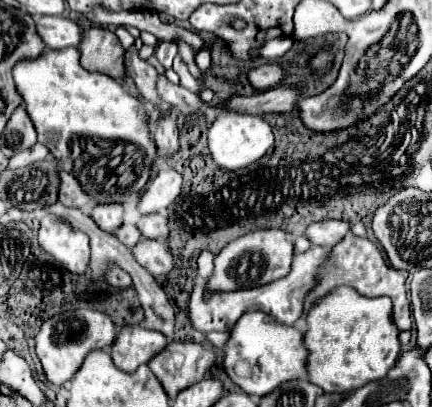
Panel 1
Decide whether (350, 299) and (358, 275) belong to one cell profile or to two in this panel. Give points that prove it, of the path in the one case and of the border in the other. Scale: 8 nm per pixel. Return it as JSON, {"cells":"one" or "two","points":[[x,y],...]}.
{"cells":"two","points":[[304,317],[307,316],[311,307],[319,299],[326,297],[337,287],[349,286],[367,297],[390,297],[393,304],[392,316],[400,330]]}

